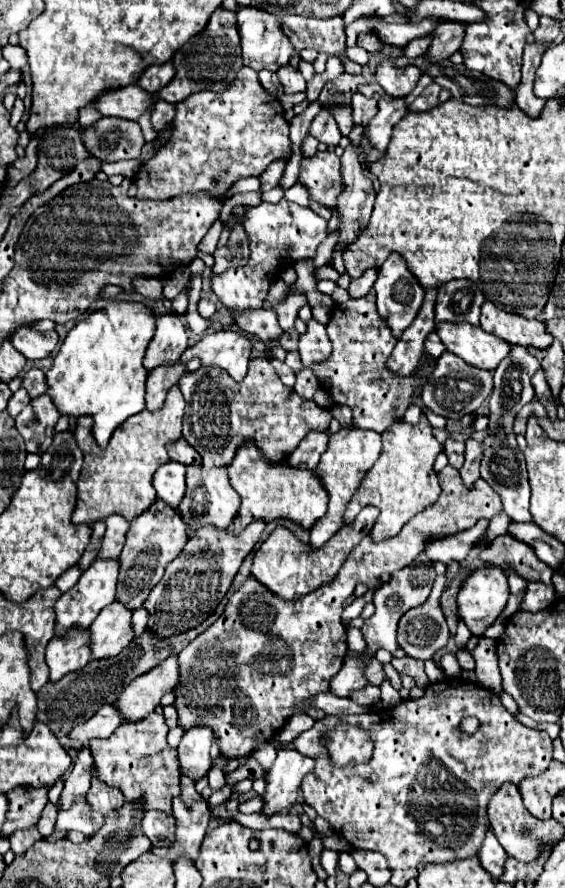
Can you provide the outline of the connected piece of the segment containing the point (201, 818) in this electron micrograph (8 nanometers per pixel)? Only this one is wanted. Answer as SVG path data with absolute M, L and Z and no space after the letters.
M187 775L181 777L181 795L173 799L173 817L177 819L175 845L171 847L171 859L183 855L197 859L201 841L209 825L209 805L201 793L195 791L195 781Z

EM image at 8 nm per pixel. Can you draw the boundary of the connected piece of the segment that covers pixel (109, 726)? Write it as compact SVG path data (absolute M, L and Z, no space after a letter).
M105 703L105 705L99 707L99 711L97 711L89 721L73 727L71 733L69 733L69 737L75 739L75 741L83 741L83 743L89 741L89 739L93 739L93 737L105 739L105 737L109 737L121 723L123 723L123 715L121 715L121 711L117 709L117 705L115 705L115 703Z

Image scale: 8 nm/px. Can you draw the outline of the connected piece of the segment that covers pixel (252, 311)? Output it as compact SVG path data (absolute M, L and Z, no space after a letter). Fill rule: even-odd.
M281 199L277 204L262 202L259 207L245 205L245 215L241 221L231 213L227 221L227 229L233 231L235 225L241 225L243 231L249 237L249 247L251 247L251 257L247 265L227 269L219 275L211 275L211 289L219 297L219 301L235 311L231 317L239 329L245 333L255 335L261 339L267 347L277 347L277 337L283 333L281 327L277 325L277 317L273 311L261 309L267 293L269 293L269 283L273 283L289 265L295 265L301 259L311 259L315 257L315 249L323 239L329 235L327 221L319 215L315 215L309 207L301 207L297 203L291 203L287 199Z

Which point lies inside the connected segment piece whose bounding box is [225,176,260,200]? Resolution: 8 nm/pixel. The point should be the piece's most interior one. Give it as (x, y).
(249, 184)

